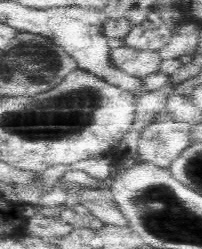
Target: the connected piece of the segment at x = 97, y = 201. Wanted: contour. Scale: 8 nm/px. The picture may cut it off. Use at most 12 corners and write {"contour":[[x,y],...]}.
{"contour":[[66,185],[67,200],[87,206],[104,225],[129,226],[111,189]]}

